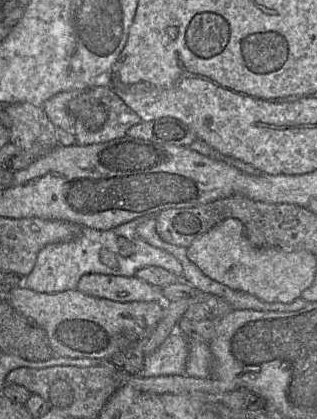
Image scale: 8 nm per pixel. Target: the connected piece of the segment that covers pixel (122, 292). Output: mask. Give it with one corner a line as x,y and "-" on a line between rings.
90,273
81,277
77,289
84,294
111,301
165,302
162,287
134,277

